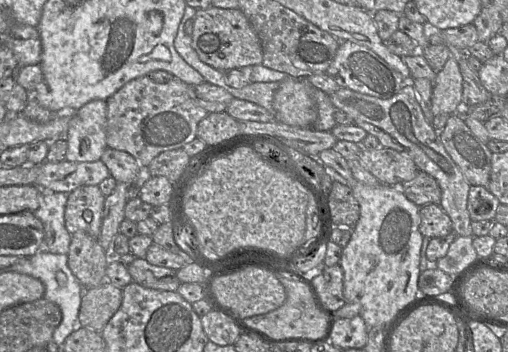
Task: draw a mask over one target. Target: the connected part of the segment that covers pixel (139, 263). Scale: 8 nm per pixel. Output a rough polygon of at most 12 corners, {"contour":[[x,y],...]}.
{"contour":[[136,258],[127,265],[145,288],[177,291],[178,270]]}

